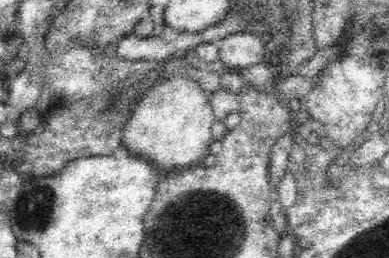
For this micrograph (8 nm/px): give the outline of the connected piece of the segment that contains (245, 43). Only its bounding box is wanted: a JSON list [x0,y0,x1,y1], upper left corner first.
[219,31,268,71]

